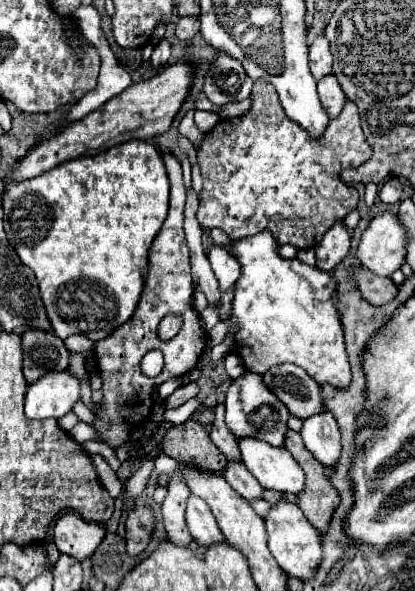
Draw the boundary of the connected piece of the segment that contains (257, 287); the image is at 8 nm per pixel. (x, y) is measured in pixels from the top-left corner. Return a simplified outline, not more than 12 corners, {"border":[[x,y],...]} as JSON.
{"border":[[235,241],[233,315],[249,371],[295,363],[347,389],[335,275]]}

